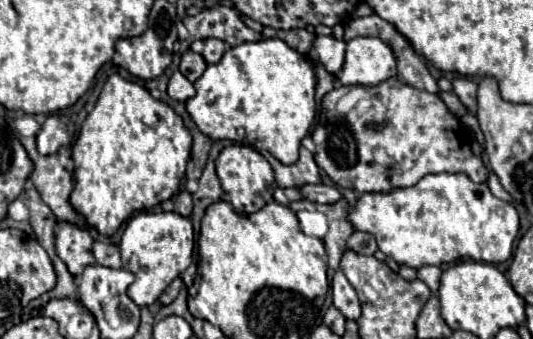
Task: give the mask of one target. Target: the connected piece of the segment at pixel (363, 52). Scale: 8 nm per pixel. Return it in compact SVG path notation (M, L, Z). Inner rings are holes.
M355 37L347 43L345 65L337 79L343 85L377 85L397 75L393 49L379 37Z

